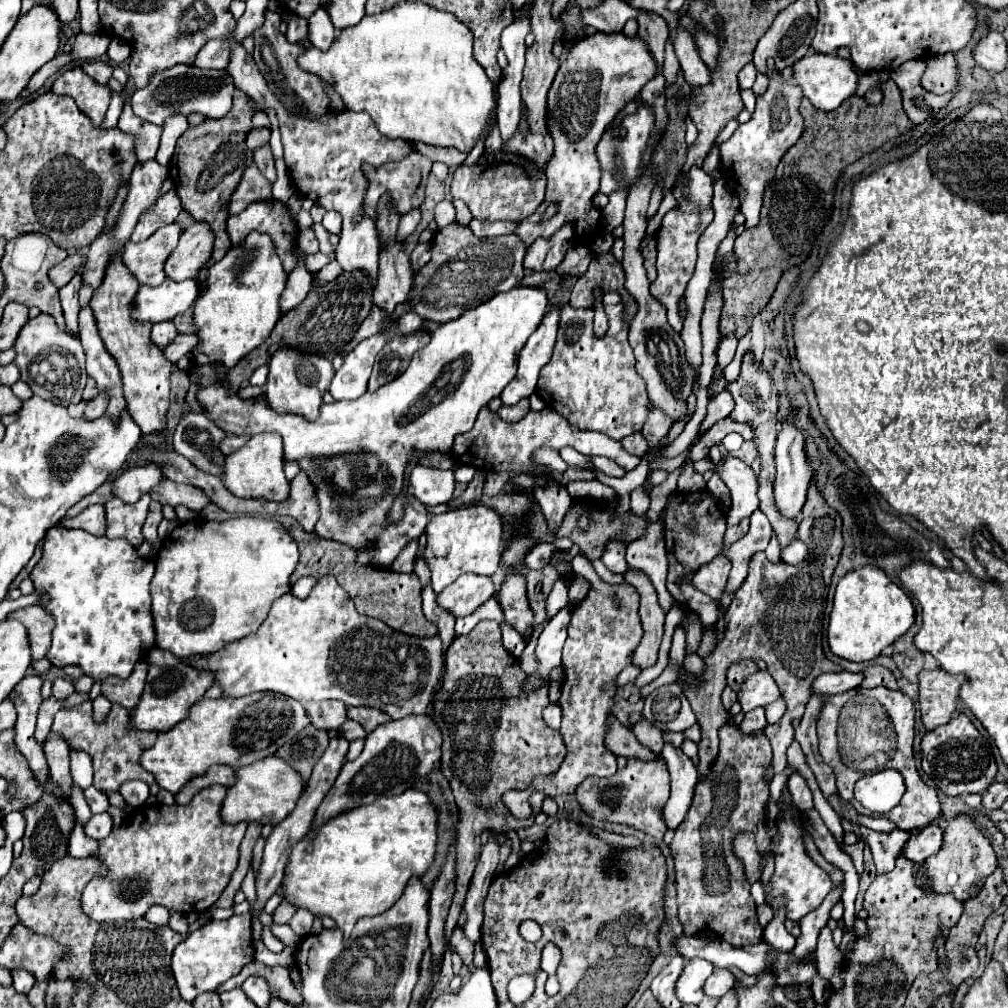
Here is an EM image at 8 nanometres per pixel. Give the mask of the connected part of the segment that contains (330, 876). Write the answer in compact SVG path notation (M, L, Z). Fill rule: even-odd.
M406 790L400 796L380 796L372 804L328 820L310 850L306 838L292 846L282 892L298 908L330 916L347 940L358 918L386 912L402 896L410 878L430 870L436 854L436 828L438 808L426 792Z

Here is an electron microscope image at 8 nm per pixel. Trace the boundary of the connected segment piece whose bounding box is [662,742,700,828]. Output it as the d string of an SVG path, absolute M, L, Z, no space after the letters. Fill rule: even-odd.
M666 742L662 748L662 758L666 760L668 772L672 778L672 792L662 812L668 828L678 828L678 824L688 814L692 794L700 776L696 772L694 762L682 752L682 748L676 748Z

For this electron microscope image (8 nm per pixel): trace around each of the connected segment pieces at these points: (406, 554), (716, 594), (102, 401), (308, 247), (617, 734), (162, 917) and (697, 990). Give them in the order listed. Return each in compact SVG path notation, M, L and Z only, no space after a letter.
M418 540L416 542L408 542L408 548L404 548L398 558L392 564L392 570L396 572L412 572L414 570L414 558L418 552Z
M722 552L712 562L704 564L702 568L698 568L698 572L694 574L694 580L692 580L692 586L696 590L700 590L700 592L708 594L712 600L716 600L720 616L726 614L726 608L720 604L720 598L722 598L730 568L732 568L732 560L726 558L726 552Z
M98 394L92 402L82 400L76 406L70 406L68 412L72 416L82 416L82 412L84 412L86 418L98 418L104 414L104 406L108 406L108 394Z
M310 228L300 230L300 234L298 234L298 244L300 244L300 248L302 248L304 252L308 252L308 254L316 254L316 252L318 252L318 240L316 240L316 236L314 236L314 232L312 232Z
M614 716L610 718L610 728L608 728L608 734L606 734L606 746L616 756L624 756L624 758L660 758L650 748L640 746L634 732L624 728Z
M152 906L144 918L156 926L164 926L168 924L168 910L164 910L164 906Z
M692 958L684 966L682 976L676 982L676 996L684 1004L698 1004L704 998L704 982L712 974L712 962L704 962L702 958Z

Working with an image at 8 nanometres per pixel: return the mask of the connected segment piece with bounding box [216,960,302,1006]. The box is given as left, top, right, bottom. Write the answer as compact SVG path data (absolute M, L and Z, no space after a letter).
M258 960L250 962L248 966L244 966L244 970L240 970L240 974L232 976L228 982L224 982L222 986L218 986L216 992L232 990L232 988L240 986L240 984L242 984L248 976L252 976L252 974L264 976L264 978L268 980L270 990L272 990L274 996L278 996L278 998L282 998L282 1000L286 1000L286 1002L290 1002L290 1004L302 1006L302 996L300 996L298 988L294 988L294 984L292 984L292 980L290 980L288 968L284 968L284 966L274 966L274 968L270 968L270 966L266 966L266 964L258 962Z

